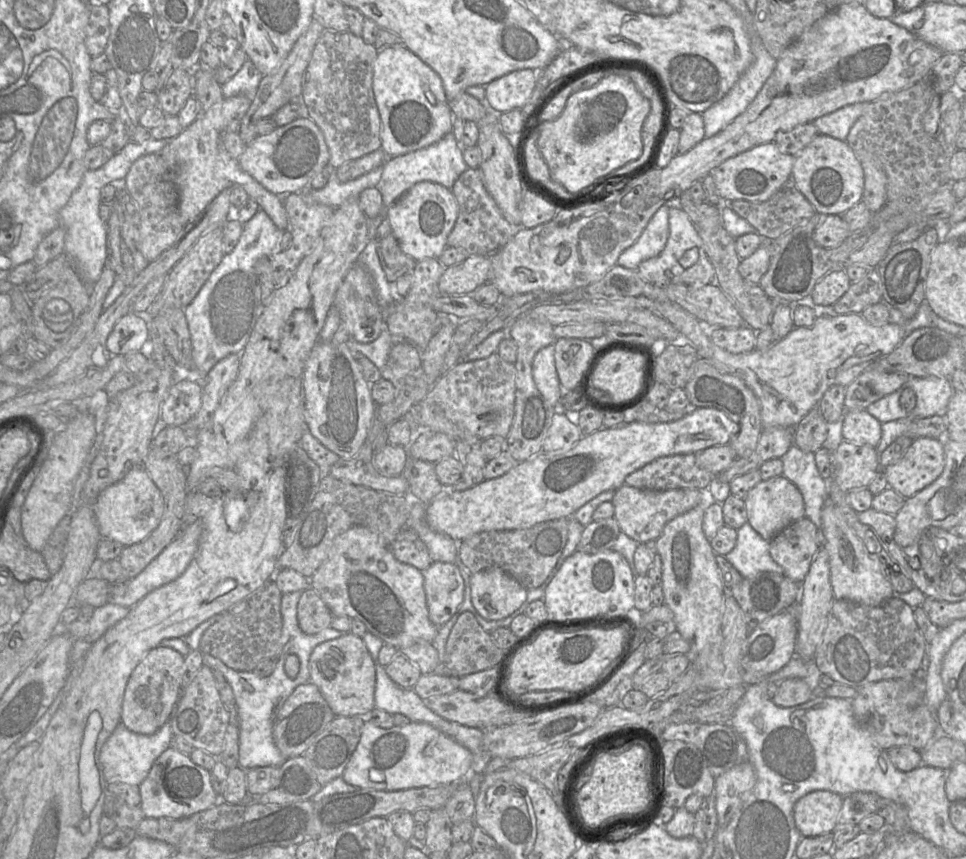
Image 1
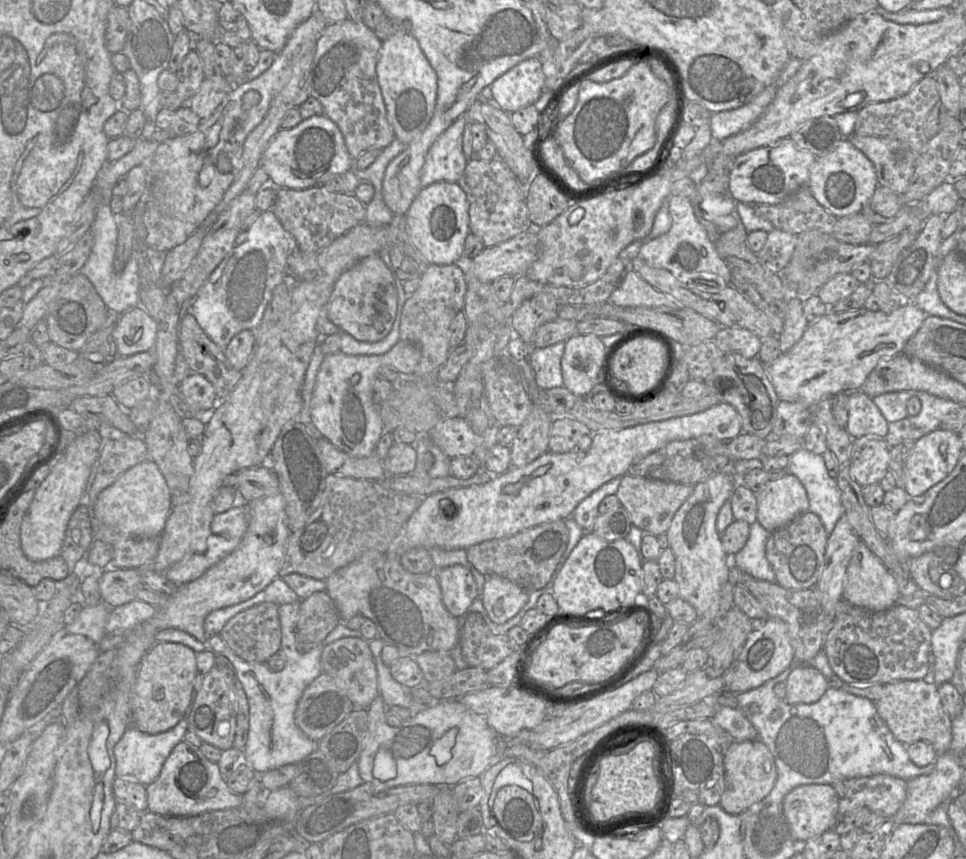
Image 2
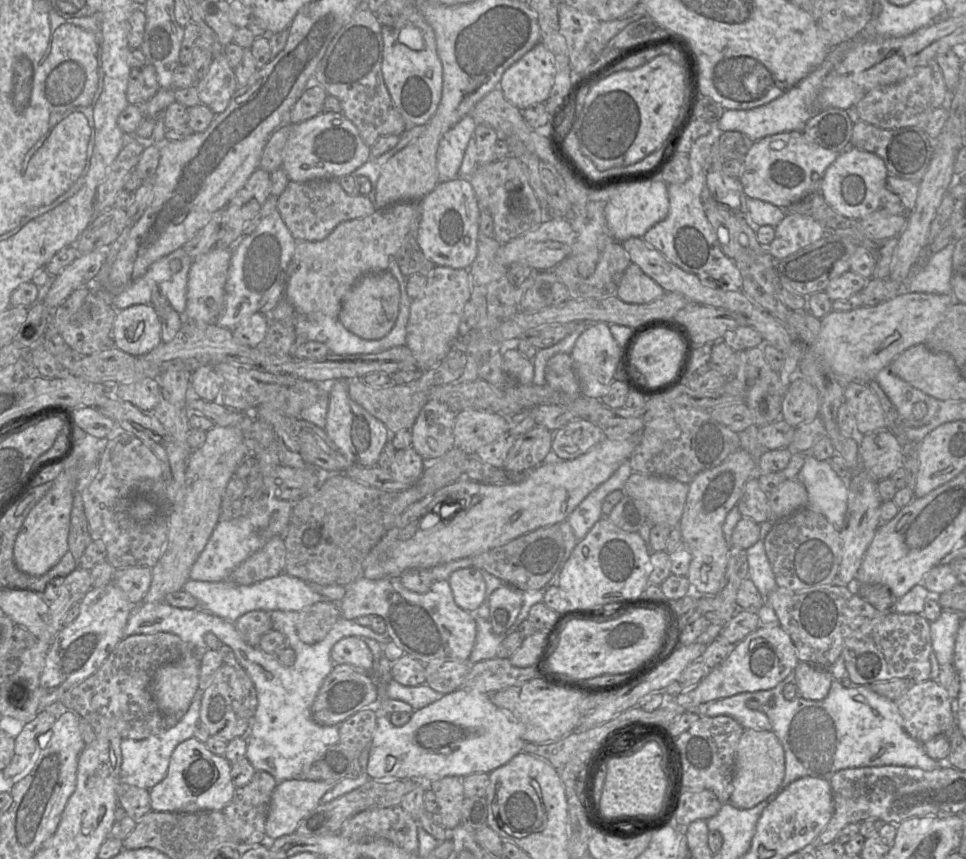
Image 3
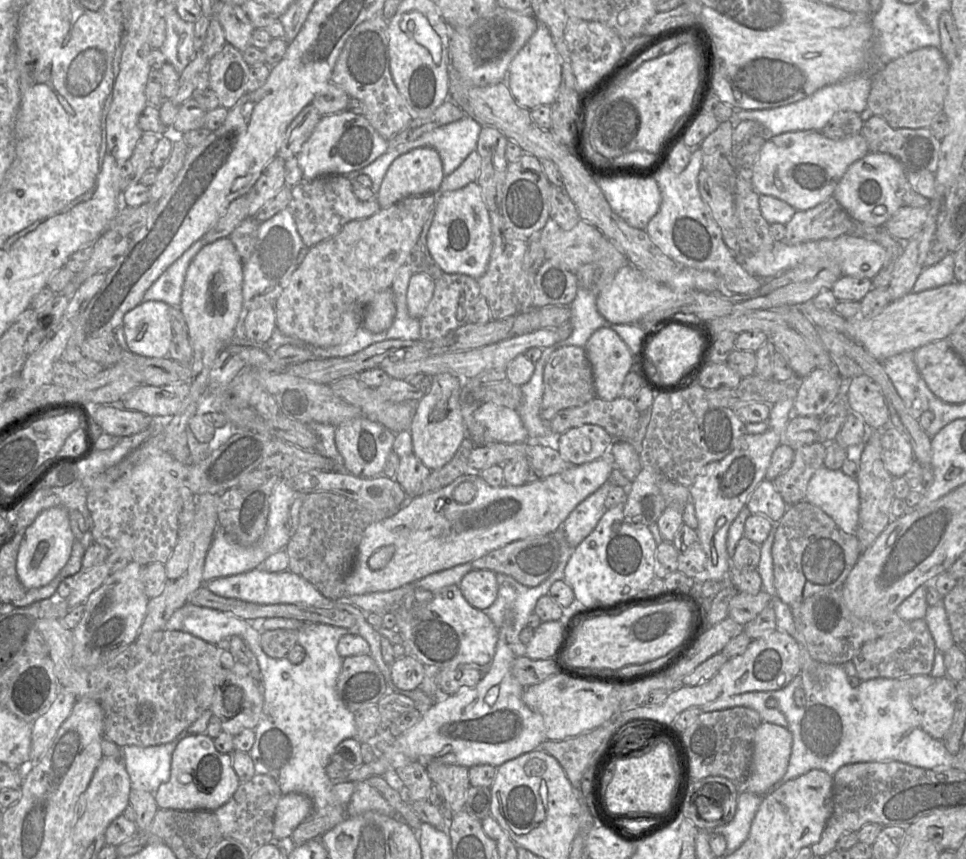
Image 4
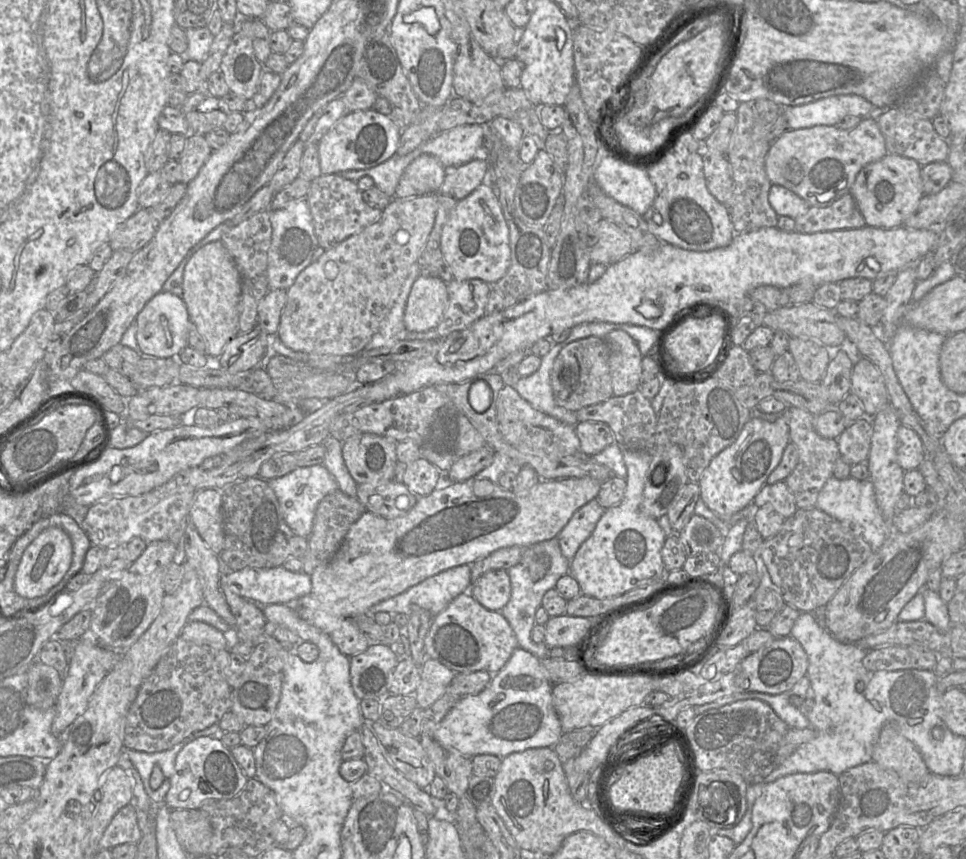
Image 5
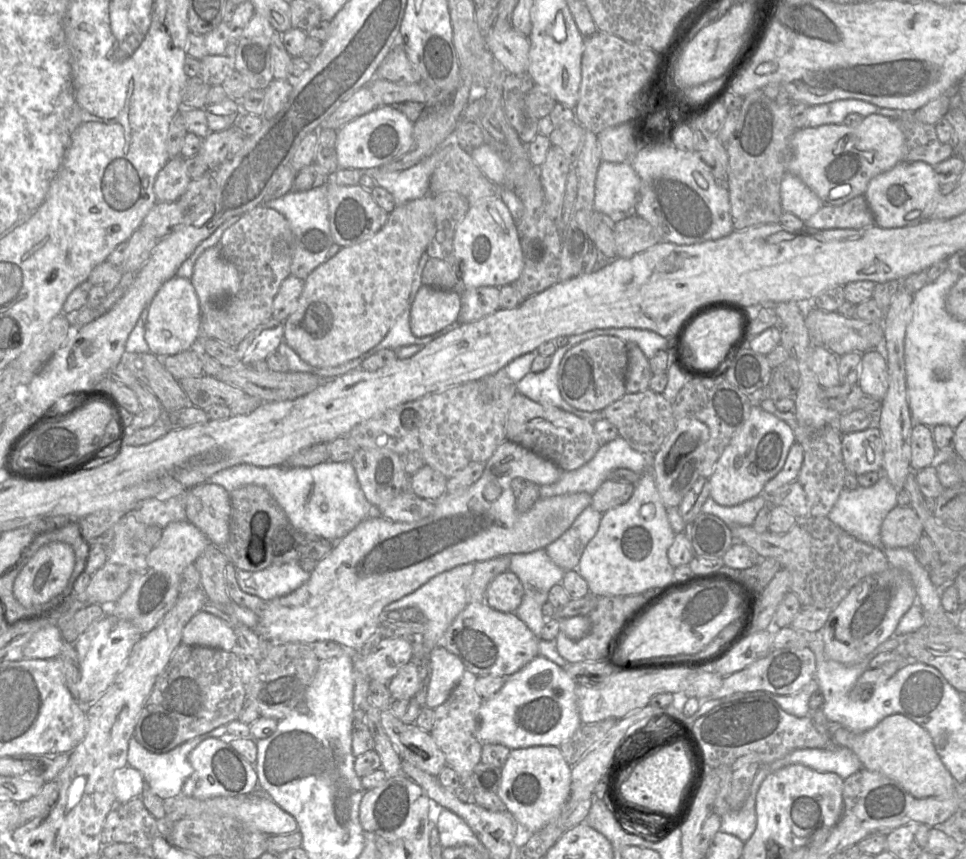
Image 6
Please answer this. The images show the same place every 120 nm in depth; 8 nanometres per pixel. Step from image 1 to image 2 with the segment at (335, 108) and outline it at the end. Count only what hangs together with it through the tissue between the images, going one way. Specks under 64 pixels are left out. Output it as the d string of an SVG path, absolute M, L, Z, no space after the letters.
M350 18L328 24L316 43L309 73L309 95L321 103L324 115L337 124L353 159L367 150L383 149L396 138L387 119L376 74L381 44L374 30Z

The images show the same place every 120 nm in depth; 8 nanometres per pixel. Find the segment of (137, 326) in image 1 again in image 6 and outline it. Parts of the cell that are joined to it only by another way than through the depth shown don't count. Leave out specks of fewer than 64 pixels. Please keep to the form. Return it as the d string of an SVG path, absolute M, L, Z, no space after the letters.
M174 276L157 291L148 306L145 341L157 357L189 350L200 337L201 307L190 279Z

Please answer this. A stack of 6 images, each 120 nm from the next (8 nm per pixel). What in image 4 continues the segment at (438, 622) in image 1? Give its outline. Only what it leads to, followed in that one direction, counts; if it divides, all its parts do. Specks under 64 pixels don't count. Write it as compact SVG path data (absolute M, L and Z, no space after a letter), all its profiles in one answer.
M474 569L458 586L466 601L481 611L488 609L498 596L497 574L490 570Z

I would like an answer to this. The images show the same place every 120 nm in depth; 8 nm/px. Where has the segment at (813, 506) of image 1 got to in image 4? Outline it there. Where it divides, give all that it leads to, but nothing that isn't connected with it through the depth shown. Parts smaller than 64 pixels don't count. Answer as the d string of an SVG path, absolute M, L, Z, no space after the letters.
M820 467L811 477L805 500L823 510L849 534L854 534L859 520L859 486L841 470Z

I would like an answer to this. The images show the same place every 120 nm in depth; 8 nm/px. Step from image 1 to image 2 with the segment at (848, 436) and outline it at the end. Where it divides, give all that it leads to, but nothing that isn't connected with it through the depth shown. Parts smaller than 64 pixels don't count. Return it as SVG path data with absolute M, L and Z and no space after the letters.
M860 390L848 393L848 421L845 430L853 439L871 435L885 438L888 424L871 397Z

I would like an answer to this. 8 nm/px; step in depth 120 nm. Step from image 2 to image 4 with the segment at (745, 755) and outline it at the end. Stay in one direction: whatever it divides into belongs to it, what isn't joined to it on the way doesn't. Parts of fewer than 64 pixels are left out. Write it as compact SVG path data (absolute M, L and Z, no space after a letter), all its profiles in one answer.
M761 723L754 735L747 791L763 794L782 779L789 764L792 742L787 727Z

